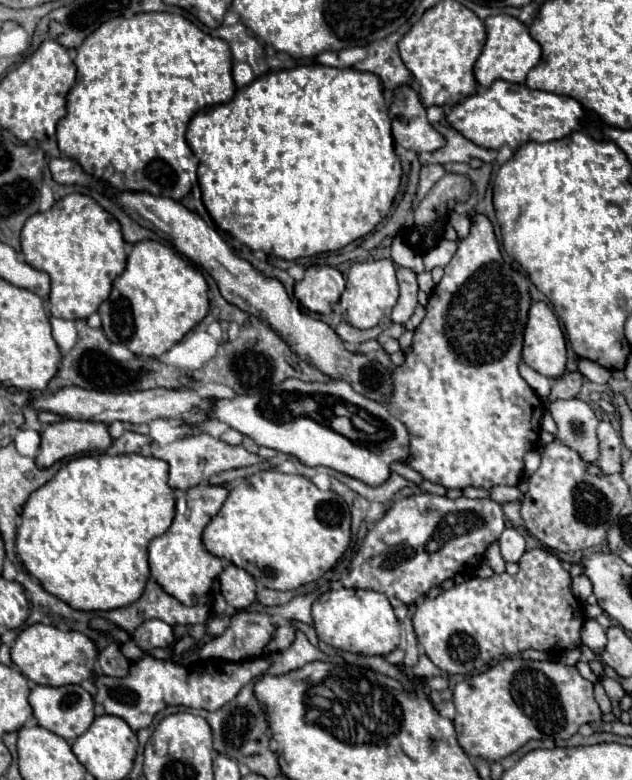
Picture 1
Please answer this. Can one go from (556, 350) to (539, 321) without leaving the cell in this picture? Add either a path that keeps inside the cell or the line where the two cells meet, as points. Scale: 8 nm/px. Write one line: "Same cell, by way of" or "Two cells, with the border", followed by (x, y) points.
Same cell, by way of (546, 336)

